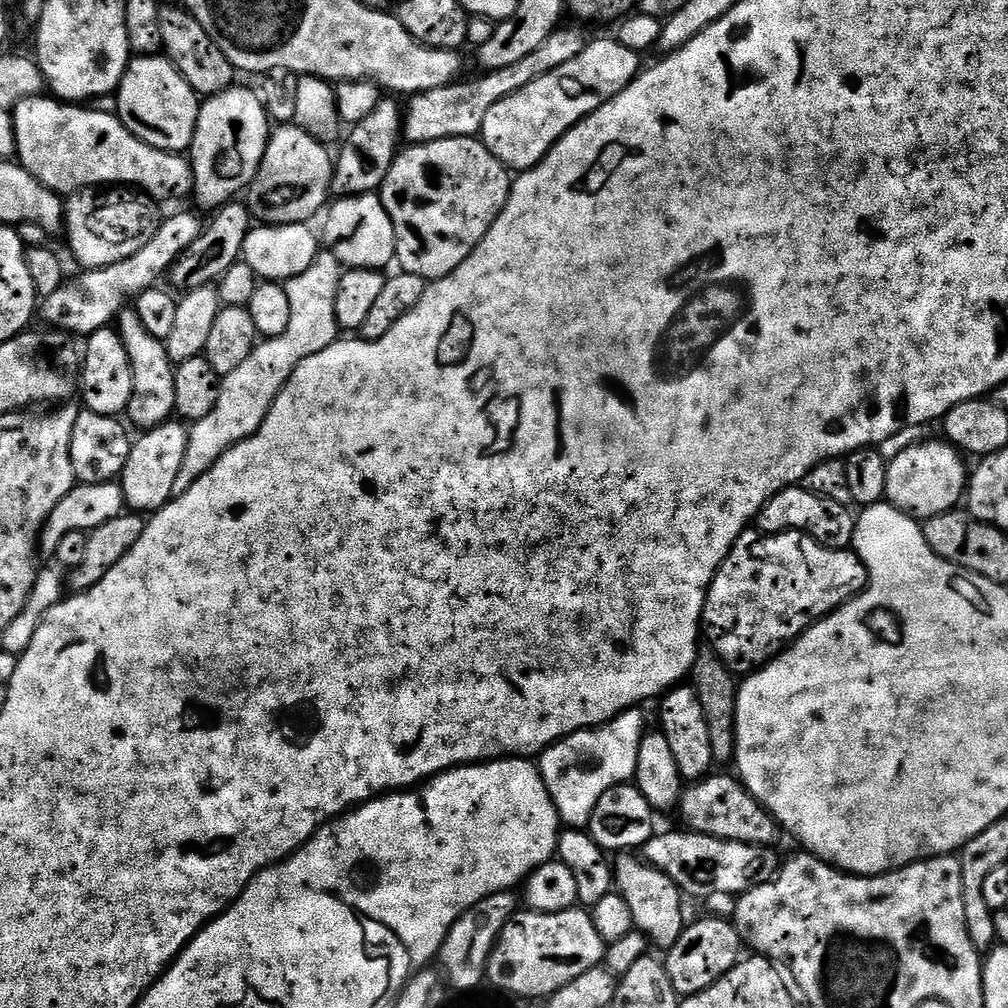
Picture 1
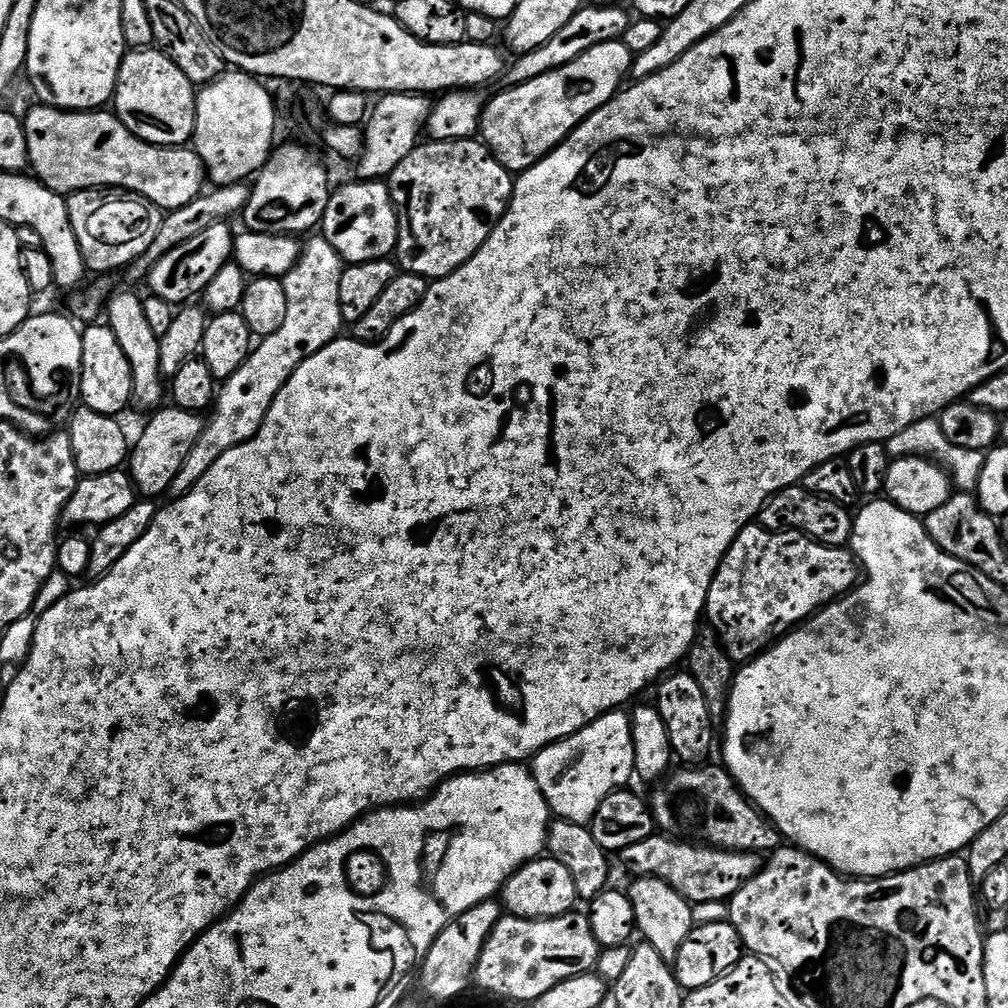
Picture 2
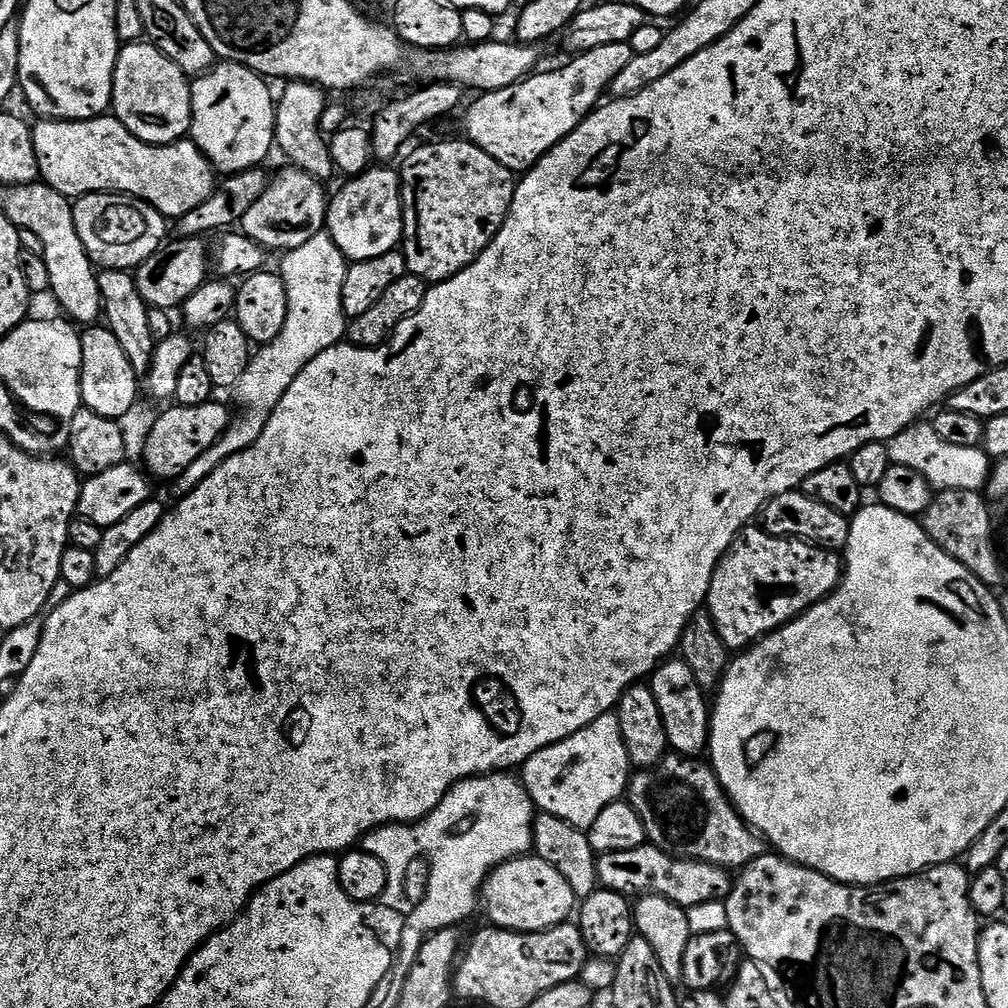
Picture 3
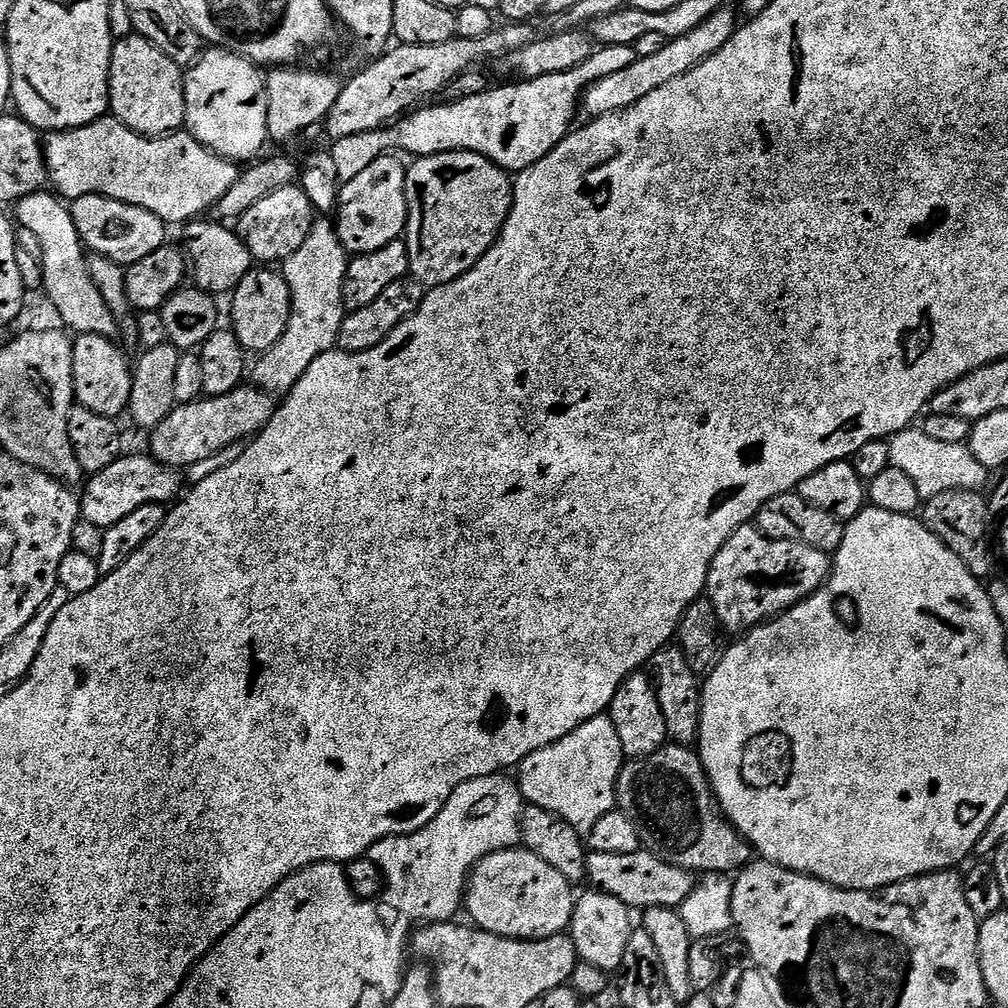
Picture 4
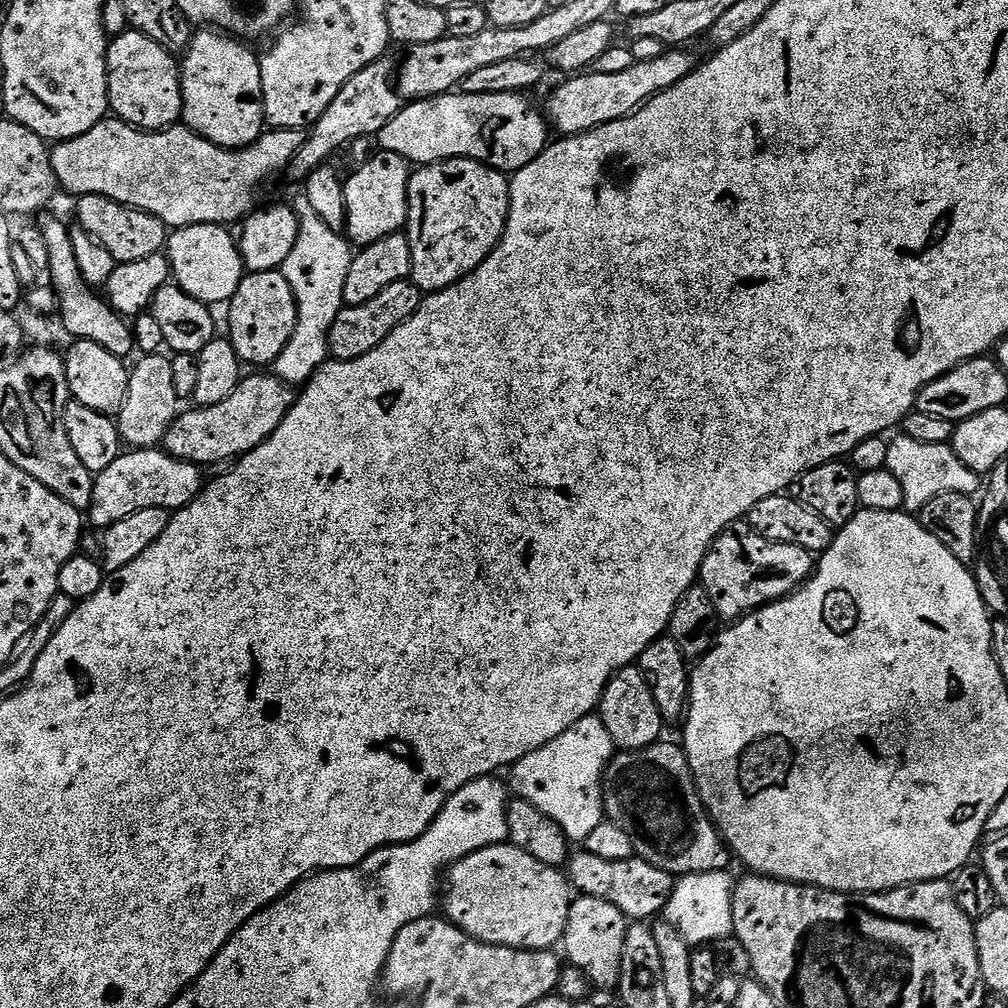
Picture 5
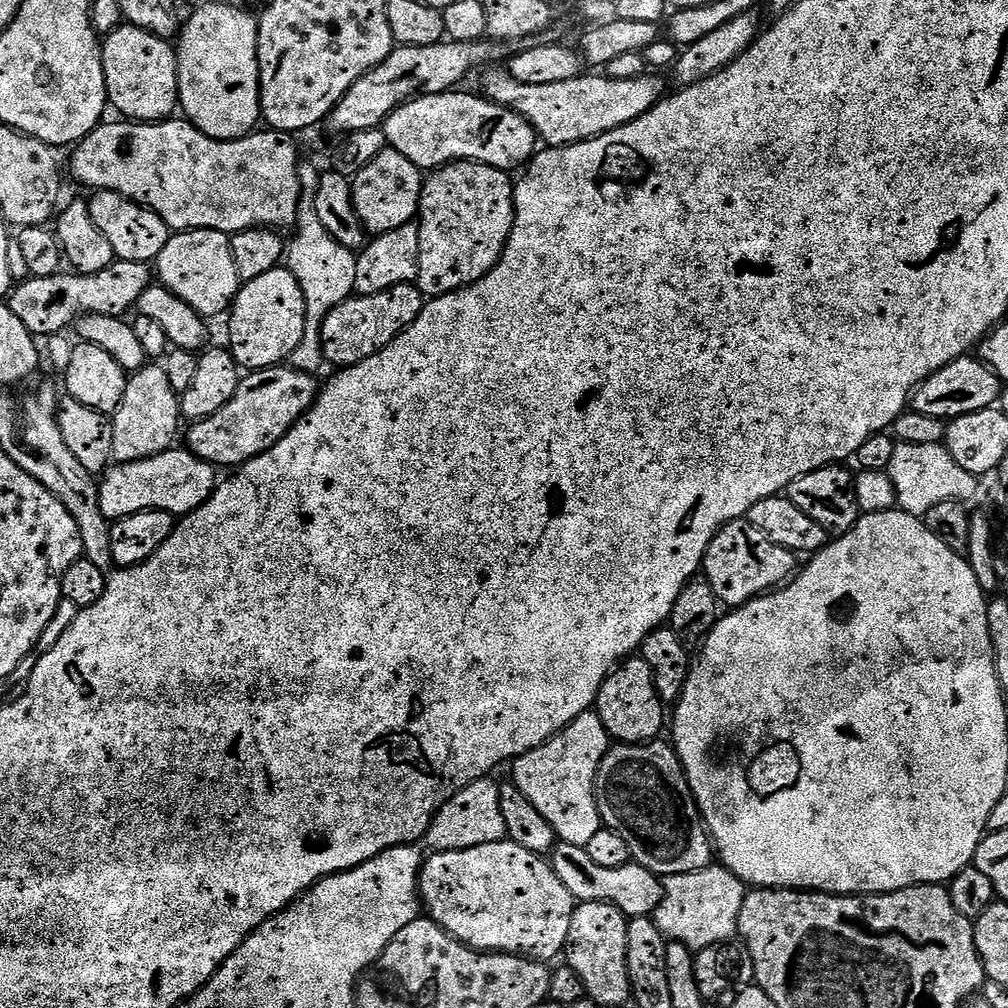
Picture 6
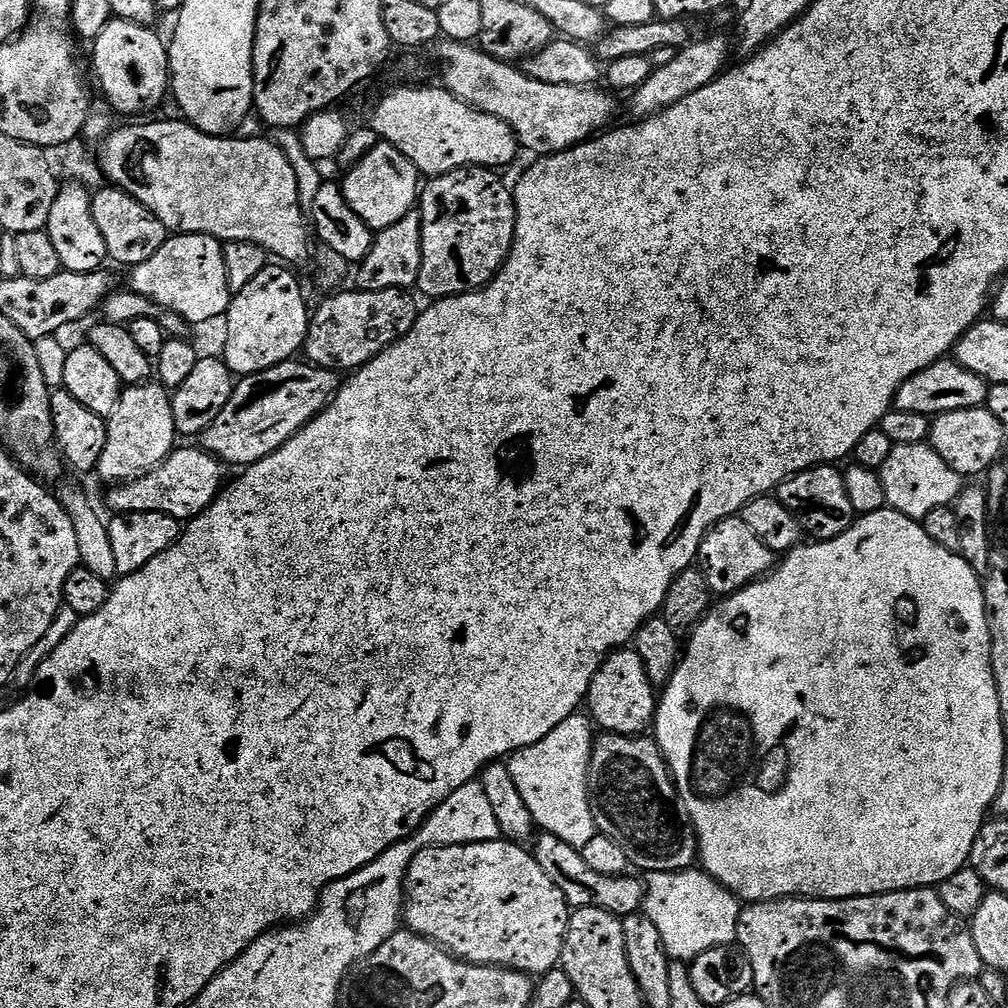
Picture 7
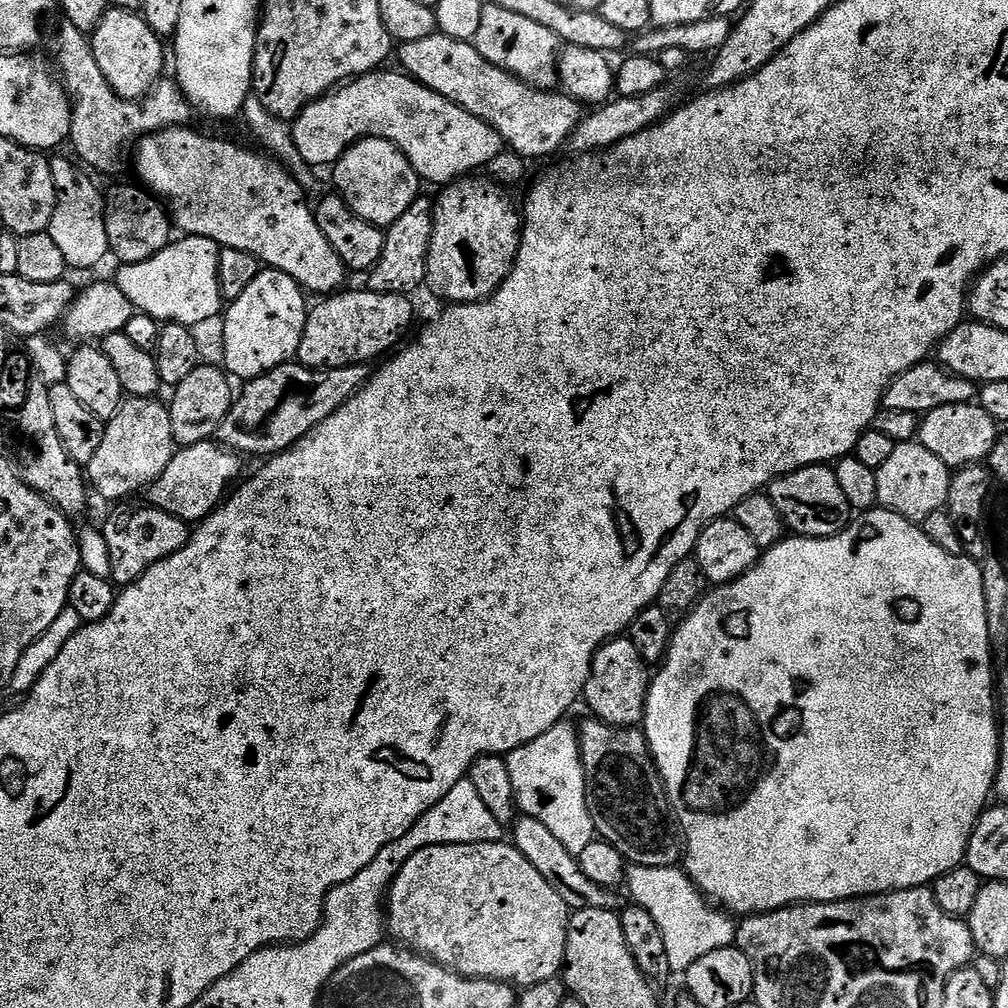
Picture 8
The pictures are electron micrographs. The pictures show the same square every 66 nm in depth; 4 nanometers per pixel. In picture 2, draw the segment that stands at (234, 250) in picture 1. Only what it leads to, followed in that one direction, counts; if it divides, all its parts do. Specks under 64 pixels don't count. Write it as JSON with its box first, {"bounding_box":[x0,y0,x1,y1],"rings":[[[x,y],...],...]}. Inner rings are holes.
{"bounding_box":[146,222,237,306],"rings":[[[225,222],[210,226],[210,230],[202,230],[198,238],[190,238],[190,242],[182,242],[182,246],[174,246],[146,273],[148,292],[162,298],[174,306],[184,306],[195,298],[203,297],[204,292],[218,278],[218,270],[233,259],[237,233],[232,232],[233,225]]]}

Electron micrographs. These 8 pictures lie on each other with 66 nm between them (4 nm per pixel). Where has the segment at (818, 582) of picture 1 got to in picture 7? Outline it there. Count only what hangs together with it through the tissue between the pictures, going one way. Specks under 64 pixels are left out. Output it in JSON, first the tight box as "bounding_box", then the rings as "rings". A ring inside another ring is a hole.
{"bounding_box":[699,515,774,597],"rings":[[[739,515],[728,516],[711,528],[700,543],[699,559],[706,574],[706,582],[710,582],[713,593],[721,597],[731,596],[747,584],[767,576],[774,567],[774,553]]]}

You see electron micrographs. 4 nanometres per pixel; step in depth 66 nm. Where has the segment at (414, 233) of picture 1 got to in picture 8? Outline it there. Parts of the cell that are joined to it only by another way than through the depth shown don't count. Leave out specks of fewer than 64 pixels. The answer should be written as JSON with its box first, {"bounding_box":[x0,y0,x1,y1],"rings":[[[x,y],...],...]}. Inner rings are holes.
{"bounding_box":[426,178,522,305],"rings":[[[461,178],[447,186],[439,189],[440,197],[435,197],[432,206],[432,237],[430,238],[430,254],[428,255],[428,279],[426,281],[427,291],[432,291],[440,300],[448,300],[449,305],[453,304],[477,304],[479,300],[486,300],[489,296],[496,293],[502,286],[502,282],[506,282],[506,278],[510,274],[510,270],[516,261],[516,255],[520,249],[520,234],[522,231],[522,216],[518,211],[518,204],[515,204],[510,197],[507,196],[505,189],[497,184],[491,178],[485,180],[476,180],[480,178]]]}

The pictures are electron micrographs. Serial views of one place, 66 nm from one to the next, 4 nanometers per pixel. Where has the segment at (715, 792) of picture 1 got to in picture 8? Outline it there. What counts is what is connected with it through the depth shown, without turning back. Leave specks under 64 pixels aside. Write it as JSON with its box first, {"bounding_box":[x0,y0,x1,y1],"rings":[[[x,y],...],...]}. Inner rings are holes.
{"bounding_box":[579,718,685,867],"rings":[[[595,718],[579,721],[580,753],[586,774],[586,806],[594,822],[599,839],[606,841],[622,853],[629,865],[677,867],[685,854],[684,837],[676,823],[664,780],[656,769],[656,759],[639,727],[615,728]]]}

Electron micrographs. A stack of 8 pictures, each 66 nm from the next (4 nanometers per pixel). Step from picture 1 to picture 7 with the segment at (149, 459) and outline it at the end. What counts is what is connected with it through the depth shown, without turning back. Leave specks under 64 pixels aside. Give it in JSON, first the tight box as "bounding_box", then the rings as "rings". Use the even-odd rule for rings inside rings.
{"bounding_box":[198,358,341,465],"rings":[[[300,358],[284,360],[278,366],[270,366],[270,370],[243,377],[238,386],[233,387],[230,402],[226,402],[222,414],[218,414],[218,418],[214,418],[214,422],[210,422],[208,429],[198,437],[199,447],[225,465],[256,464],[262,458],[274,454],[274,450],[278,450],[286,442],[290,442],[290,438],[294,438],[298,430],[306,427],[319,412],[326,410],[328,403],[338,394],[341,383],[341,373],[317,368],[315,364],[309,364]]]}

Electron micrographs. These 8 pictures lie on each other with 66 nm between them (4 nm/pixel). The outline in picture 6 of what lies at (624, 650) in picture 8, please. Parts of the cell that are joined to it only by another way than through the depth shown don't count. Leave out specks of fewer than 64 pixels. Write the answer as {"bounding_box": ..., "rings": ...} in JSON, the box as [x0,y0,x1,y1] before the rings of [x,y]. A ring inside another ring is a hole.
{"bounding_box":[594,658,666,744],"rings":[[[643,658],[625,660],[605,678],[594,710],[602,718],[609,737],[621,744],[649,744],[666,728],[666,706],[658,698],[652,671]]]}

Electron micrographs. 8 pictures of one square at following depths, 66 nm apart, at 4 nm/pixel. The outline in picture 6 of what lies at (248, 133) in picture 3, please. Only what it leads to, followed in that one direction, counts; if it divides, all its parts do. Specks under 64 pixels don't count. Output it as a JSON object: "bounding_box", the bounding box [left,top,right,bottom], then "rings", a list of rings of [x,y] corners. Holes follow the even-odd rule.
{"bounding_box":[175,4,261,140],"rings":[[[204,4],[189,20],[187,17],[175,45],[180,87],[179,107],[182,112],[184,108],[183,115],[198,130],[202,130],[202,134],[215,140],[237,140],[261,123],[257,42],[257,17],[232,4]]]}

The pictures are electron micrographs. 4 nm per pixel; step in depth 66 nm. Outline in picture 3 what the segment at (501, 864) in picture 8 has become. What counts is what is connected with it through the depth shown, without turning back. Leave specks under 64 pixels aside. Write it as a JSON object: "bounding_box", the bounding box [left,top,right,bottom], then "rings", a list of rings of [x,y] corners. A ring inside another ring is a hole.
{"bounding_box":[482,854,578,932],"rings":[[[535,854],[520,856],[498,866],[484,881],[482,912],[488,915],[487,923],[511,932],[545,932],[565,923],[577,911],[578,899],[566,878]]]}

